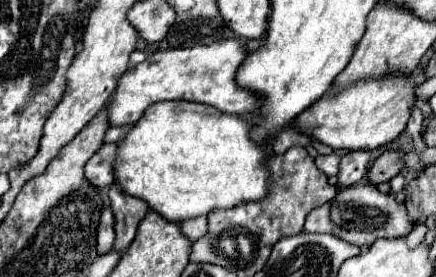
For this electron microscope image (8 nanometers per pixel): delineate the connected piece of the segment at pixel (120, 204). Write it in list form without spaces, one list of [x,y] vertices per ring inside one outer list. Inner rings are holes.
[[[117,182],[111,184],[109,198],[111,198],[111,210],[115,214],[115,232],[117,232],[113,248],[119,252],[125,252],[131,240],[135,238],[137,226],[143,220],[143,216],[147,214],[149,206],[145,200],[129,198],[127,194],[123,194]]]

